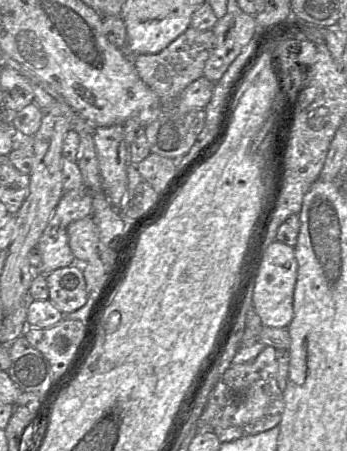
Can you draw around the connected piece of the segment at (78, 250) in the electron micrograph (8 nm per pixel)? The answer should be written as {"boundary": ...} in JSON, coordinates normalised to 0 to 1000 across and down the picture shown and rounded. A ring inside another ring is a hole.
{"boundary":[[[268,481],[207,492],[193,506],[202,552],[216,572],[254,581],[285,570],[285,508]]]}

